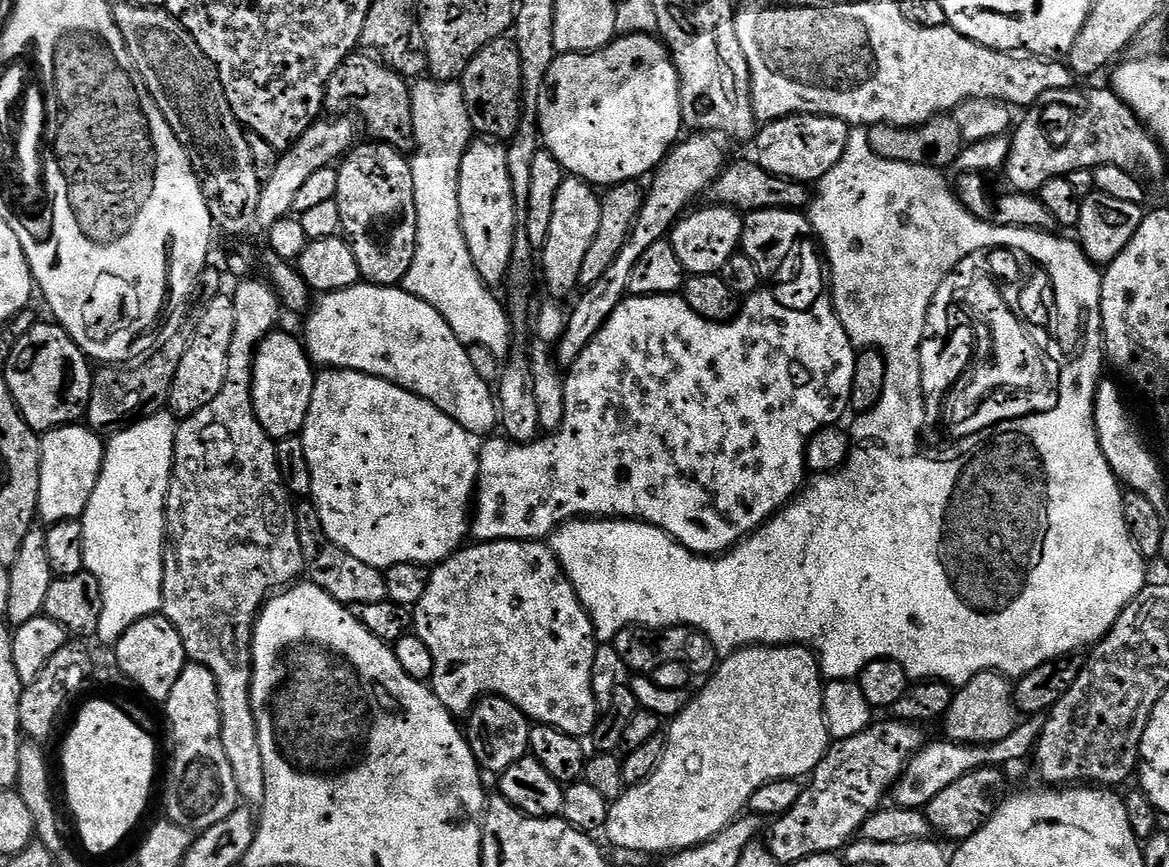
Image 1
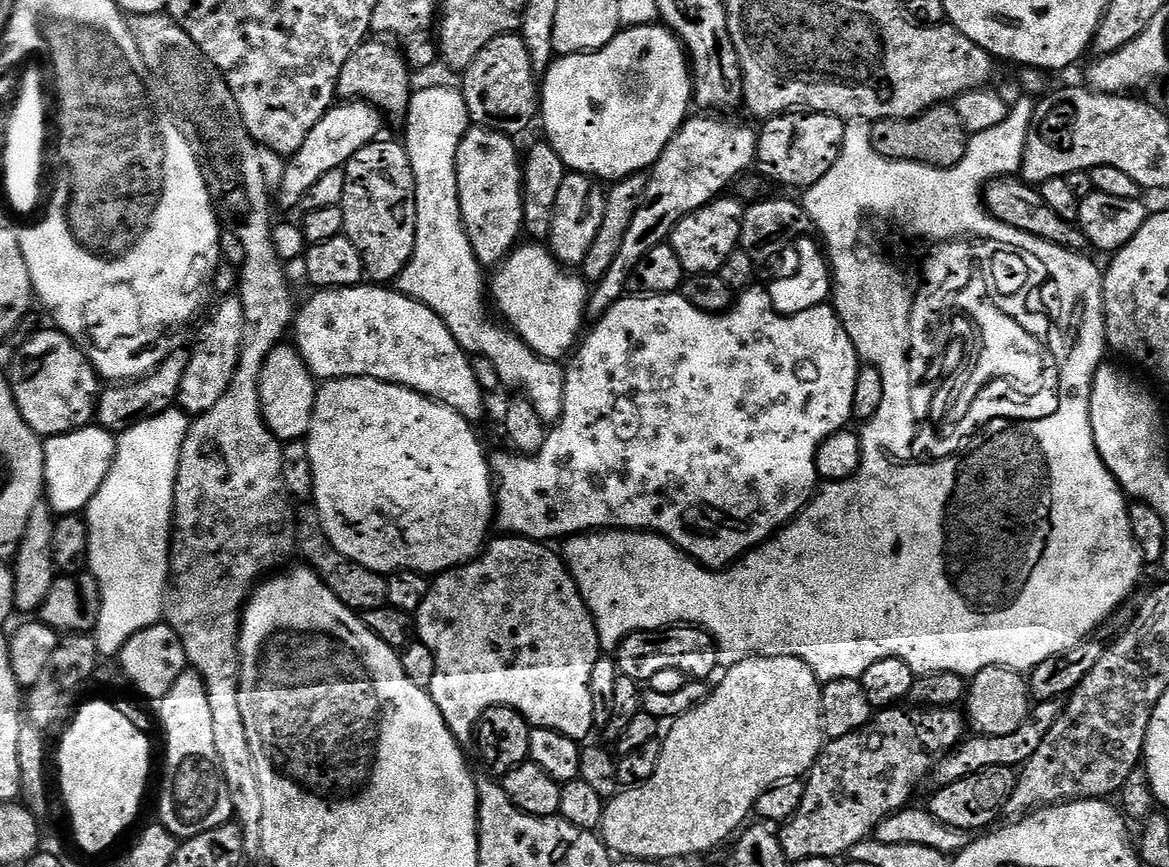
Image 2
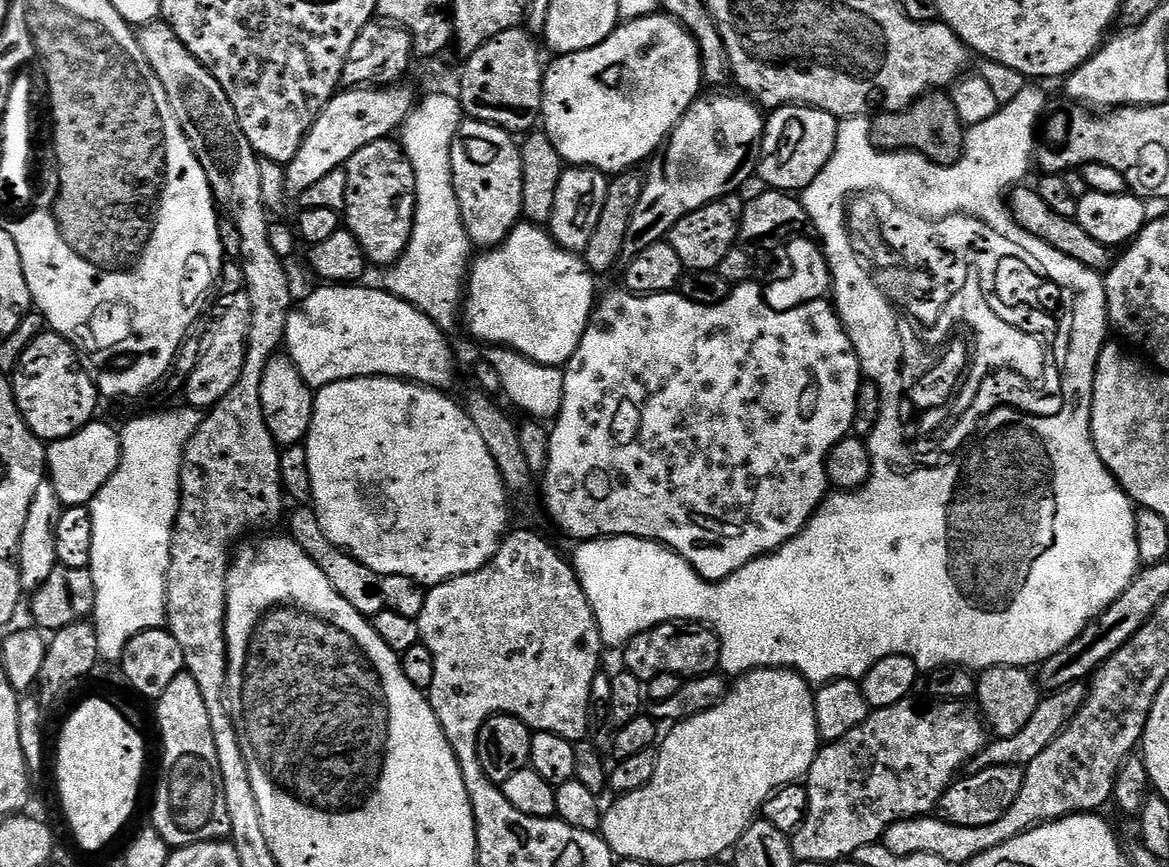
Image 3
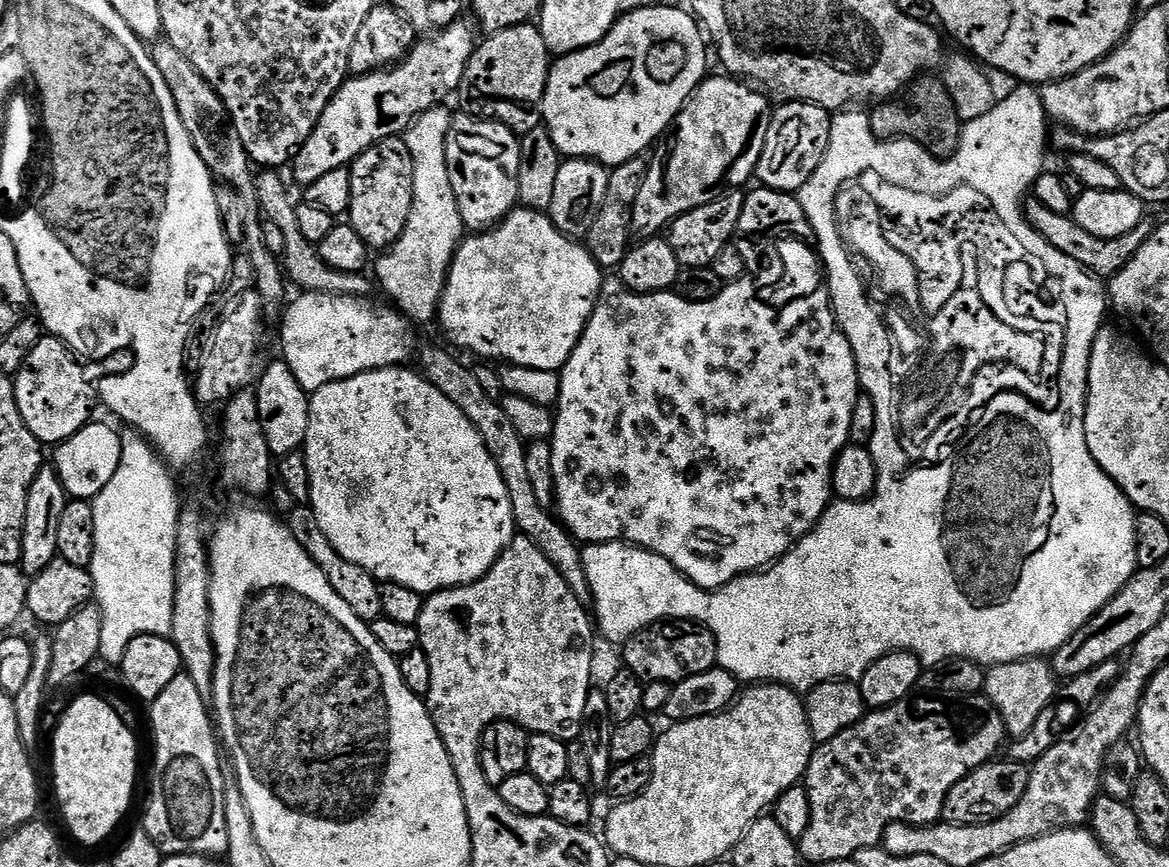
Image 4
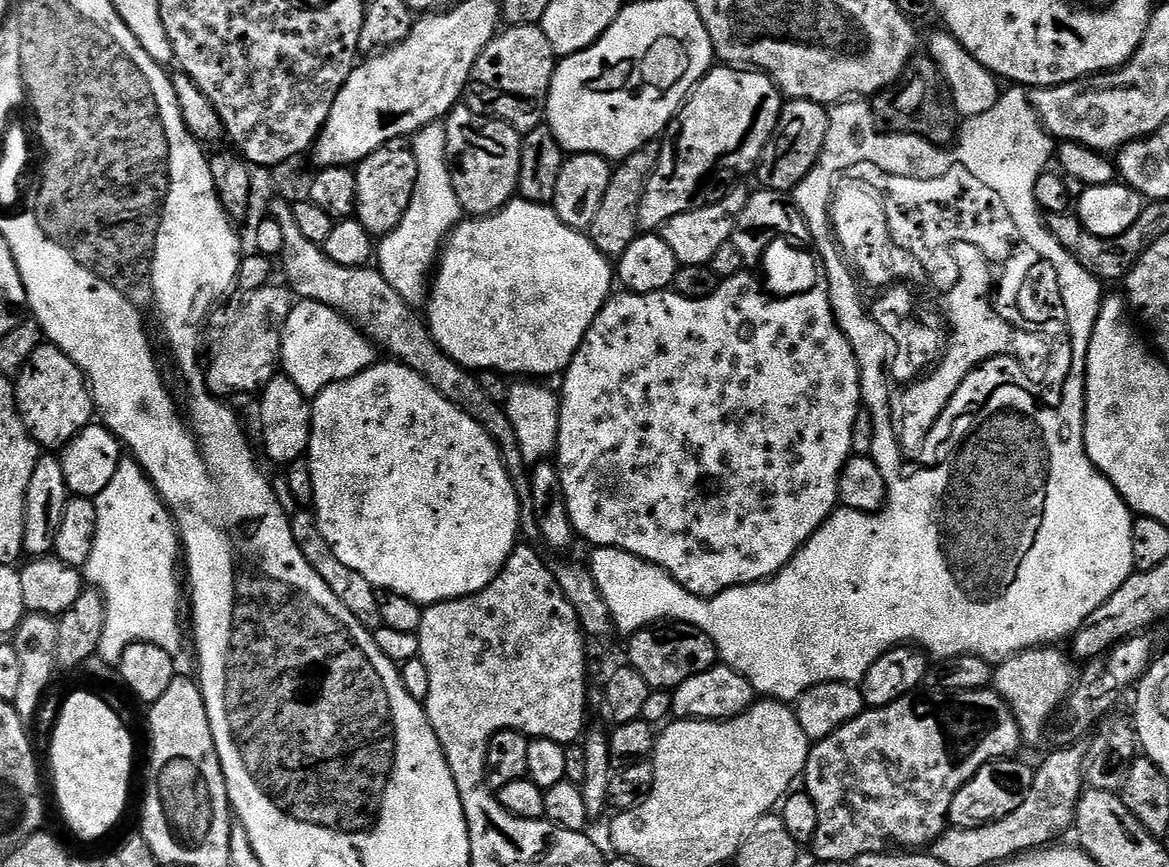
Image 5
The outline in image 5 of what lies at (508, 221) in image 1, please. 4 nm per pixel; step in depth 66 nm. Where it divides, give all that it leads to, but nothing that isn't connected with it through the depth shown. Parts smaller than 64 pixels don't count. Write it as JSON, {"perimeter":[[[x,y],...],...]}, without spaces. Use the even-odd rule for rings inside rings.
{"perimeter":[[[467,106],[448,113],[444,129],[448,169],[461,209],[469,217],[479,218],[505,208],[518,192],[521,133],[506,122],[474,114]]]}

